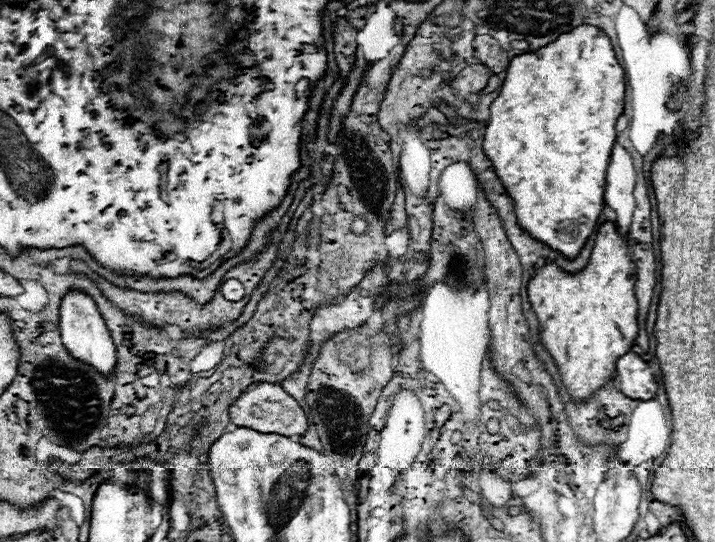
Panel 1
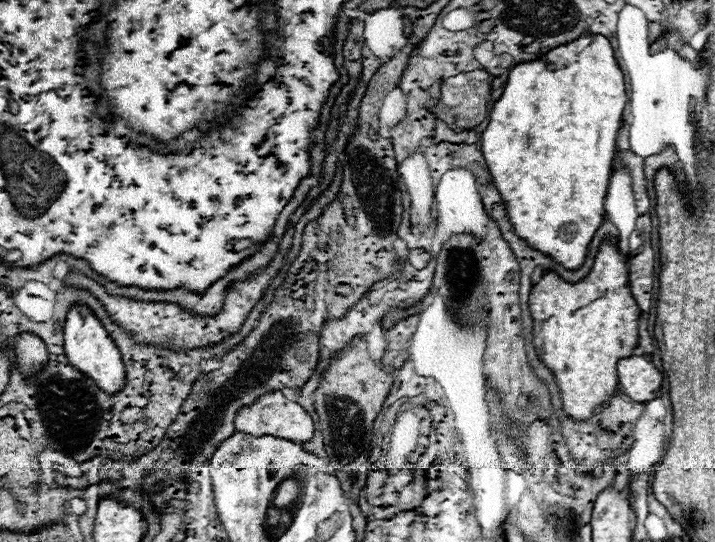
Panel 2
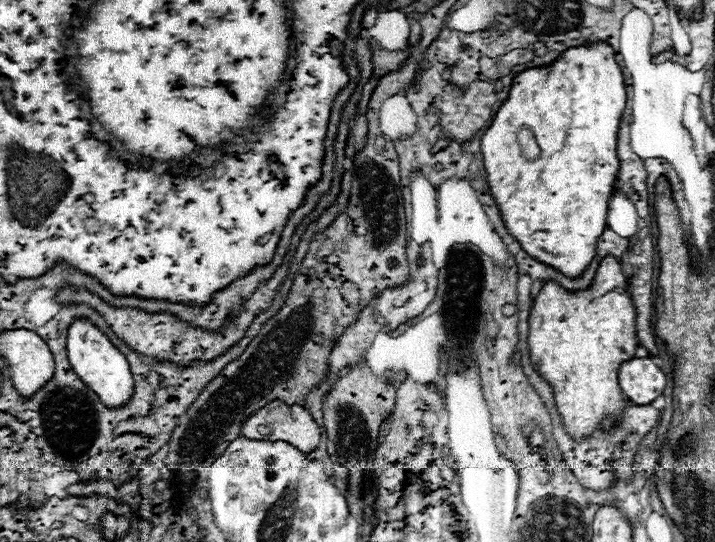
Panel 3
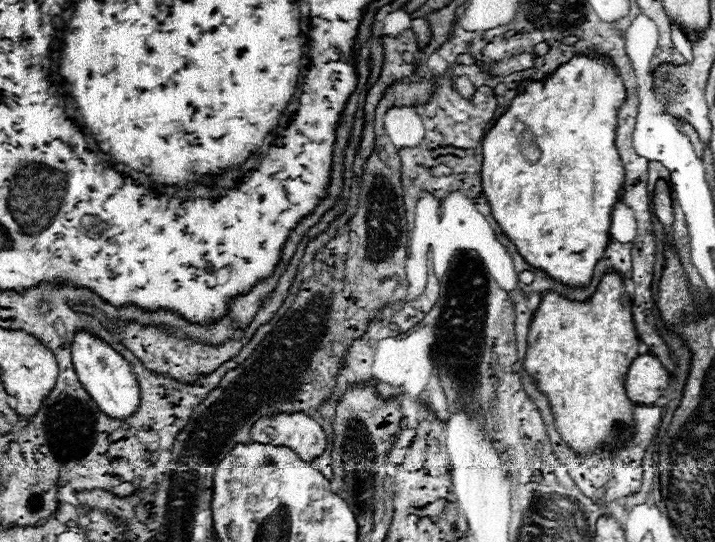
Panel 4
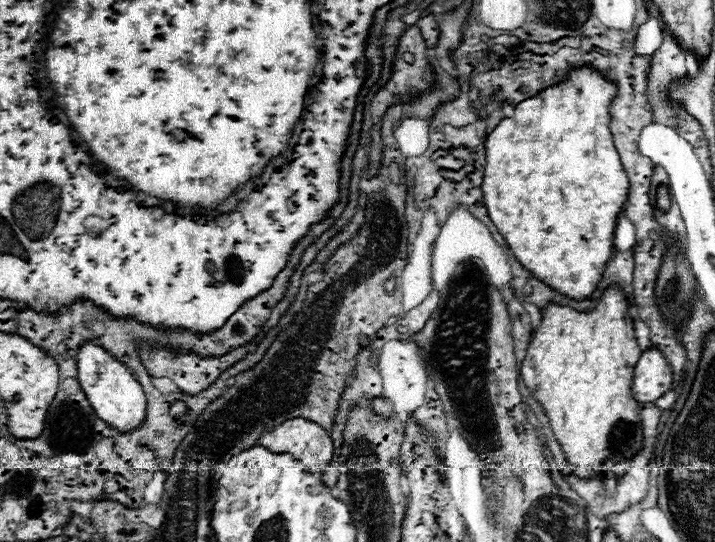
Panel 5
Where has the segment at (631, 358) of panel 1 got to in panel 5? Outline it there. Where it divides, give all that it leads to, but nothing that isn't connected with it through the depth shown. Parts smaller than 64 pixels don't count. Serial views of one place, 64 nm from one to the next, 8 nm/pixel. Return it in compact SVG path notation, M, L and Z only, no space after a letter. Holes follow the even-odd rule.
M648 348L642 352L632 374L632 398L640 404L658 400L672 386L672 368L662 352Z

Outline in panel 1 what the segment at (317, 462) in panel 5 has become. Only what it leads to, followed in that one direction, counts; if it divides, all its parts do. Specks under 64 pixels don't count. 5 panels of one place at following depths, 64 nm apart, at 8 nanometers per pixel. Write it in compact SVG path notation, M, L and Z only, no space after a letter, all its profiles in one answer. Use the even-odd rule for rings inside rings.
M252 382L246 392L238 396L238 400L230 406L230 418L236 426L254 428L256 432L266 434L282 434L282 436L302 436L308 428L308 418L300 404L284 392L282 386L270 382Z

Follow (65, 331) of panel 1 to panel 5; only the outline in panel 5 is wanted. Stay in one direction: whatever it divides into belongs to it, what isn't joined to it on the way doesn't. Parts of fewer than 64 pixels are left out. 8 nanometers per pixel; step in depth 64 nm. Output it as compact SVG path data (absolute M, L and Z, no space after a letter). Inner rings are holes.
M86 340L78 348L76 364L78 364L78 382L86 392L98 418L102 418L106 424L110 424L120 432L132 430L144 420L146 396L142 392L142 386L136 382L132 372L108 350L104 350L100 344L94 344L92 340Z

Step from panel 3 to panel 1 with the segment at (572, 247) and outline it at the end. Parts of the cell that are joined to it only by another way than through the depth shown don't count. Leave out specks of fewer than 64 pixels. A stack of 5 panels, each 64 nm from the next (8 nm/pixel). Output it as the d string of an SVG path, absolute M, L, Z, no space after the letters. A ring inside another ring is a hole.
M580 24L574 30L558 36L548 46L542 46L538 50L532 50L532 52L526 52L526 54L520 54L520 56L514 56L510 60L510 64L508 64L506 78L502 82L500 94L498 94L498 98L490 106L490 120L488 120L488 126L486 126L486 134L484 134L484 144L482 146L484 146L486 156L494 162L494 170L496 170L498 178L506 186L508 194L514 198L518 222L536 240L542 240L544 244L550 244L550 248L560 250L568 258L574 258L580 252L580 248L584 246L584 242L588 240L588 236L594 232L594 228L598 224L598 216L600 216L602 206L604 206L606 168L608 168L608 162L610 162L612 146L616 142L614 124L616 124L616 118L624 112L624 88L626 88L626 76L624 76L624 70L622 70L622 66L620 66L620 62L618 62L618 58L614 54L612 42L606 36L606 32L602 28L596 28L596 26L590 26L590 24Z

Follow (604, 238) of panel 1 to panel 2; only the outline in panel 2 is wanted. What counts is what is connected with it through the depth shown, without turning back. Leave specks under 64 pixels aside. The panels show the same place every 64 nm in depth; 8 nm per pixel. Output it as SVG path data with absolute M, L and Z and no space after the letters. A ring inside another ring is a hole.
M602 242L600 250L594 258L594 266L588 276L580 282L566 282L556 272L546 272L542 278L530 288L530 312L534 318L534 346L538 356L542 356L544 364L554 372L562 408L576 420L586 420L592 410L608 400L612 392L618 388L616 364L620 358L626 358L638 346L638 316L640 308L632 296L630 288L630 270L626 260L616 244Z

